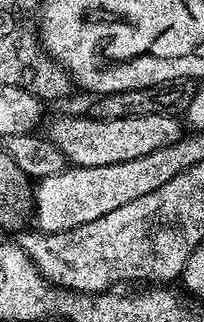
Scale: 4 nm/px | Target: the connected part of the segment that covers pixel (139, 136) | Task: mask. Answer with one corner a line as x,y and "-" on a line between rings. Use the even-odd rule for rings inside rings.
146,114
134,118
114,118
113,120
93,120
91,115
60,116
46,133
57,150
64,155
69,165
85,168
86,166
110,166
114,162
130,162
142,158
142,154
151,154
154,150
166,147
181,139
181,121
174,116

